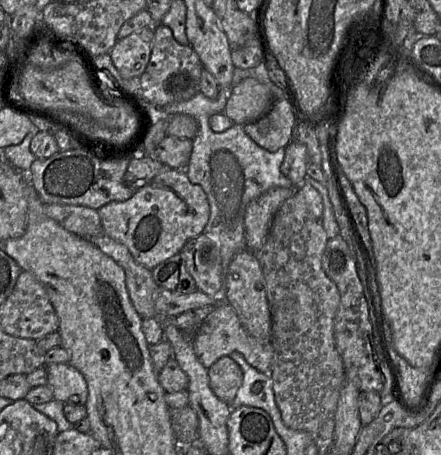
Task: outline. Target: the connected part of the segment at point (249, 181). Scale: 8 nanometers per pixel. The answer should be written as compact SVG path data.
M209 112L209 114L196 114L195 119L198 122L198 133L192 140L193 150L185 171L190 182L200 185L207 196L210 205L210 216L203 233L209 237L219 249L221 265L225 277L225 273L233 257L239 251L247 249L244 234L244 215L247 205L270 188L283 187L294 190L294 185L280 170L280 166L285 157L285 148L280 148L276 152L269 152L258 146L246 134L244 130L245 124L234 124L226 131L216 133L209 125L209 119L212 115L211 112Z

